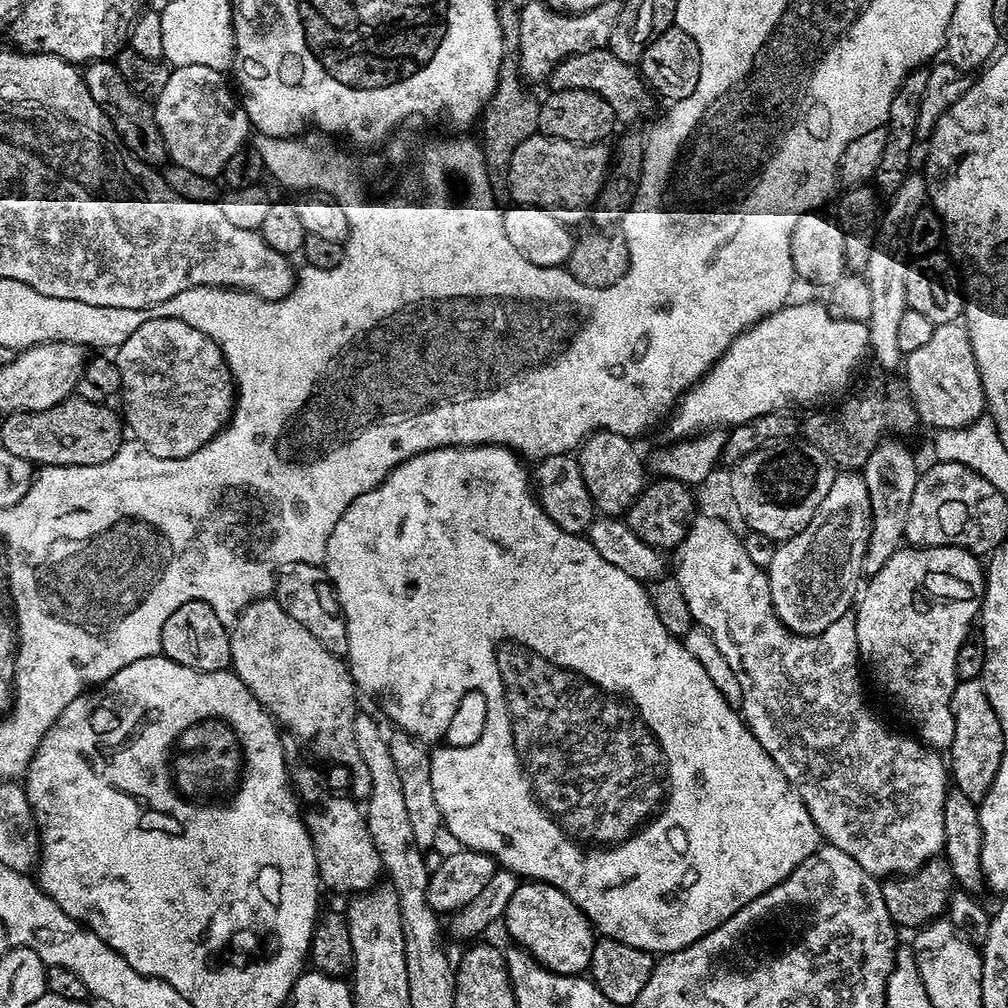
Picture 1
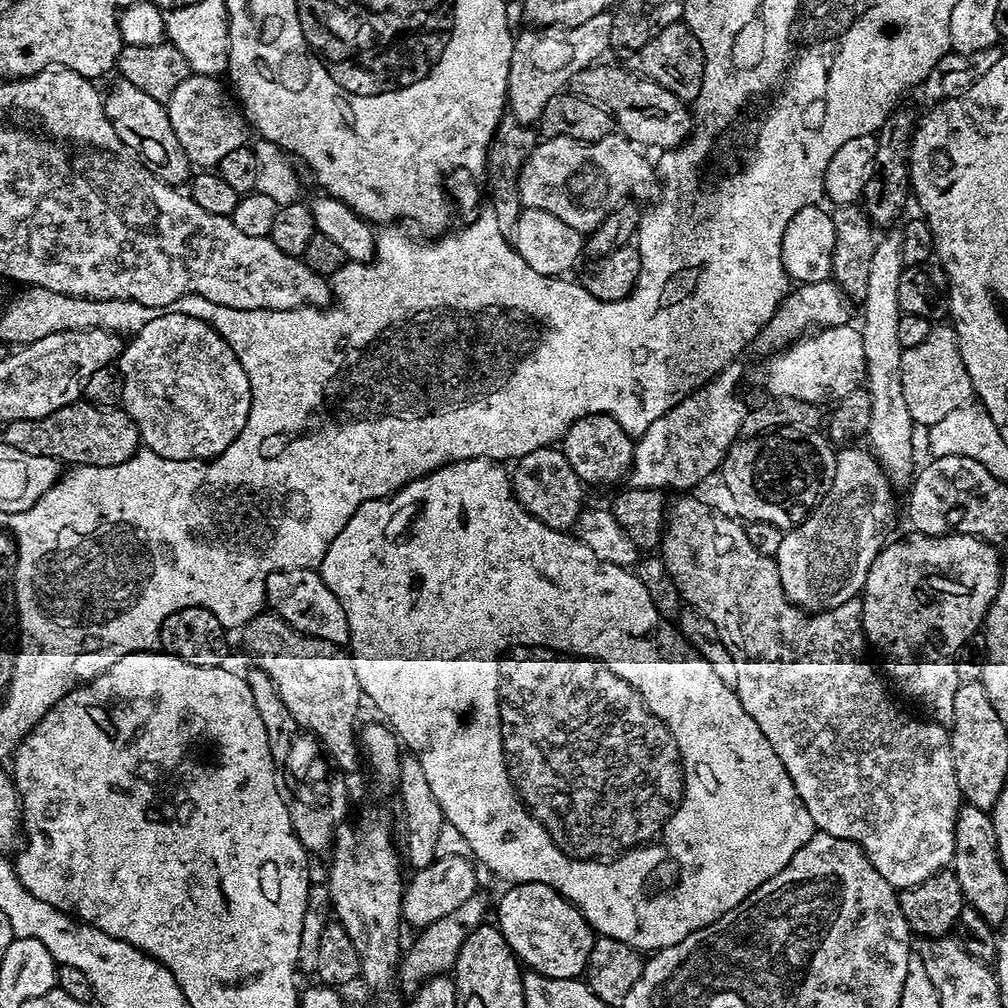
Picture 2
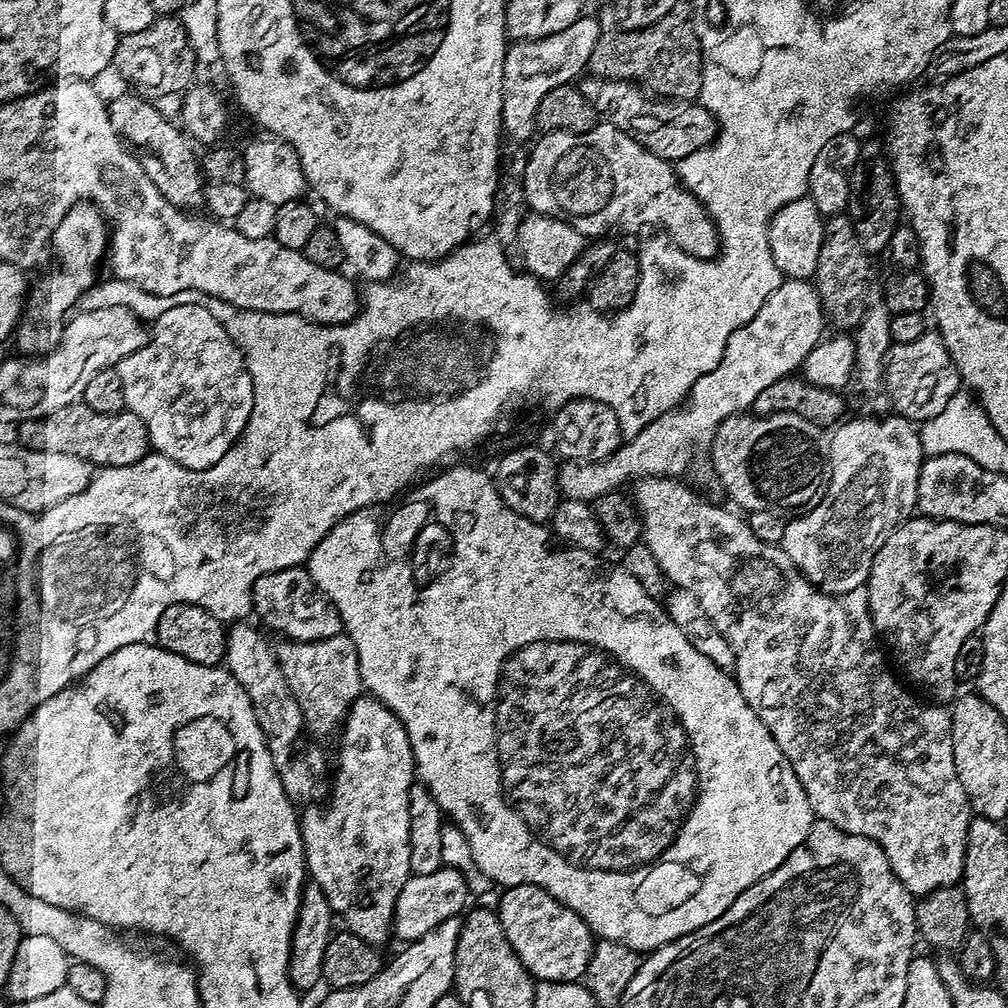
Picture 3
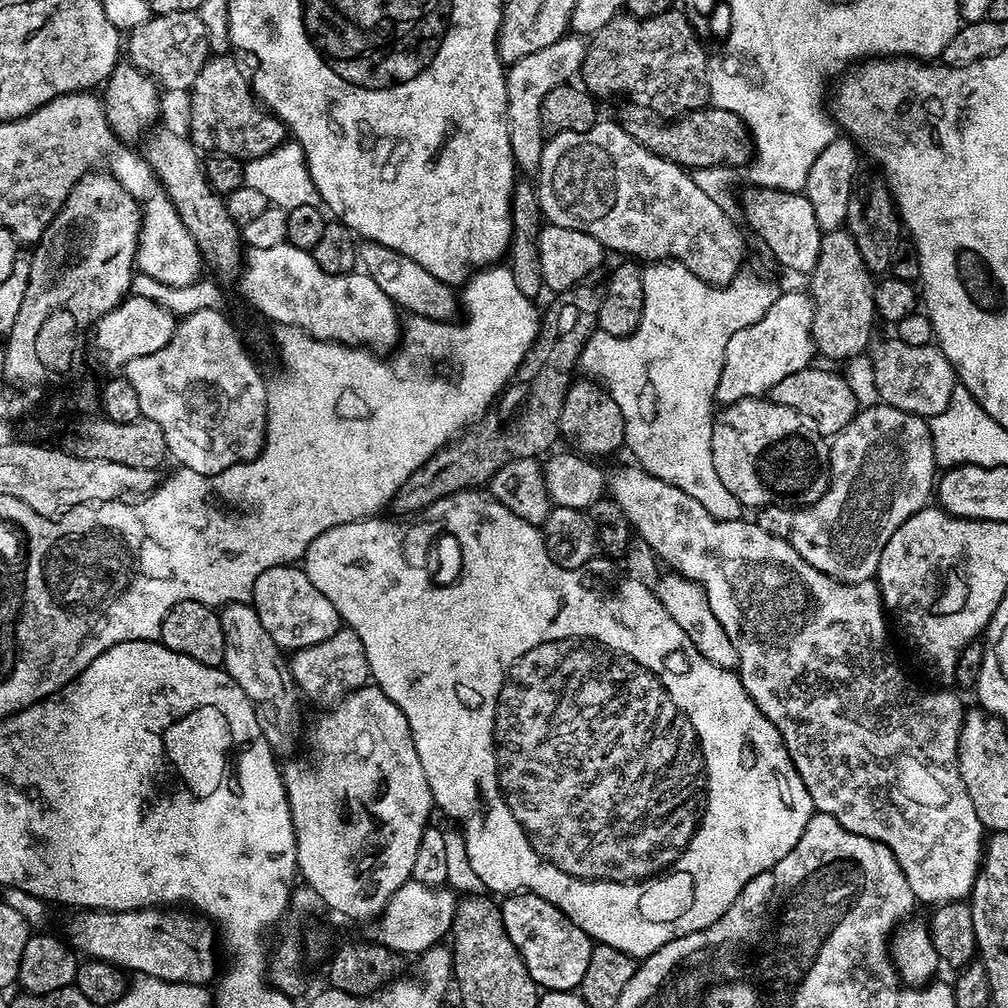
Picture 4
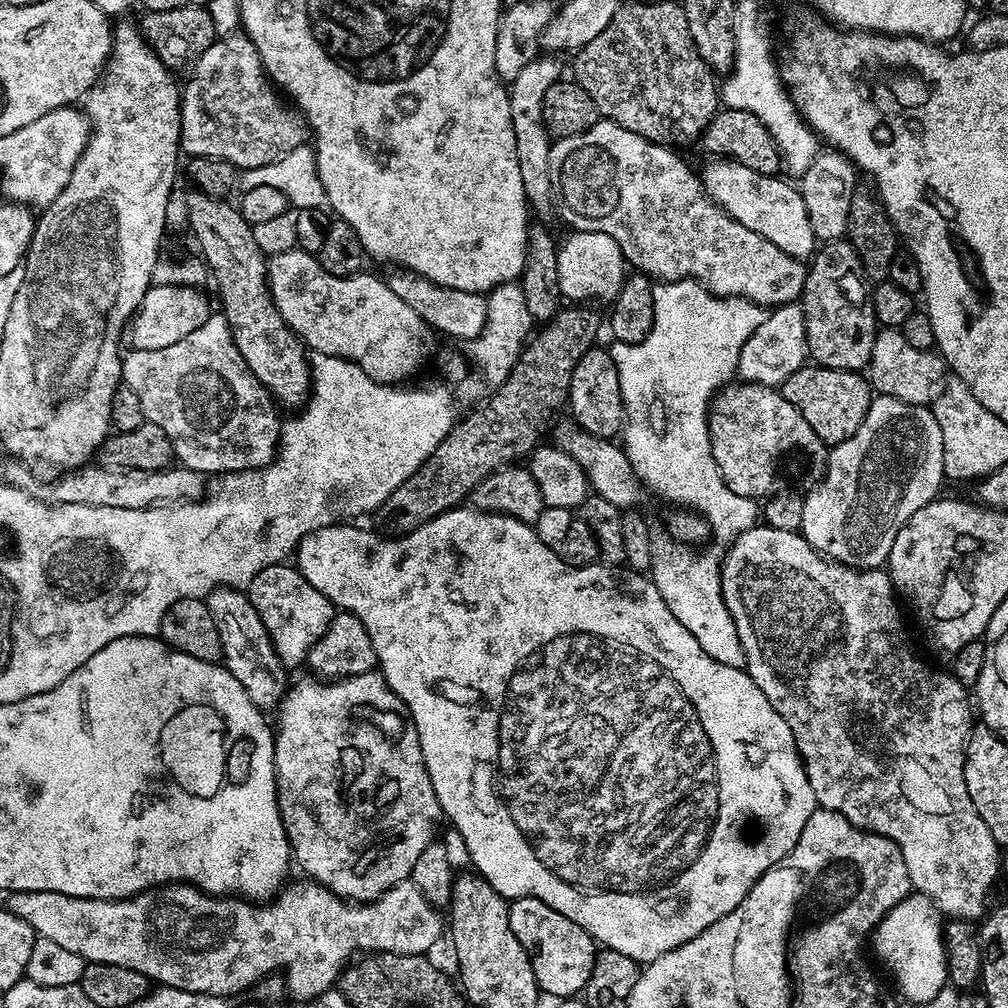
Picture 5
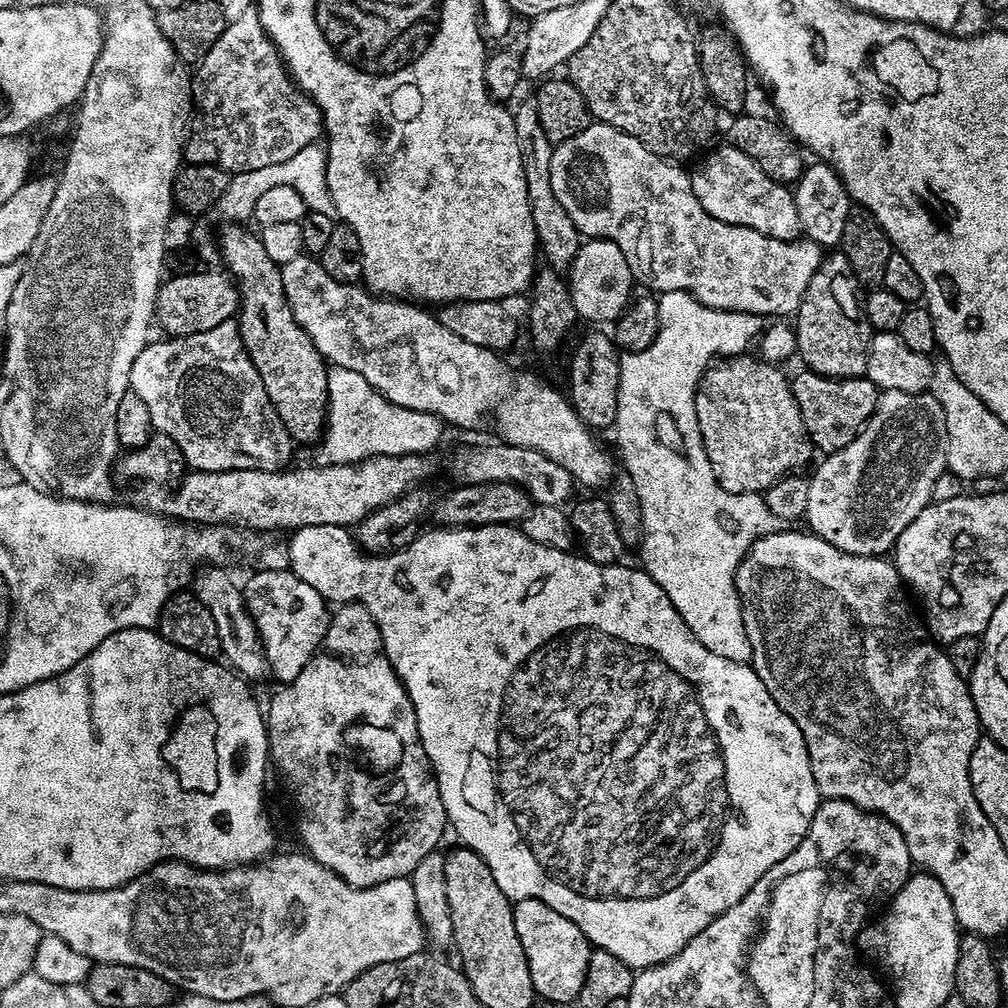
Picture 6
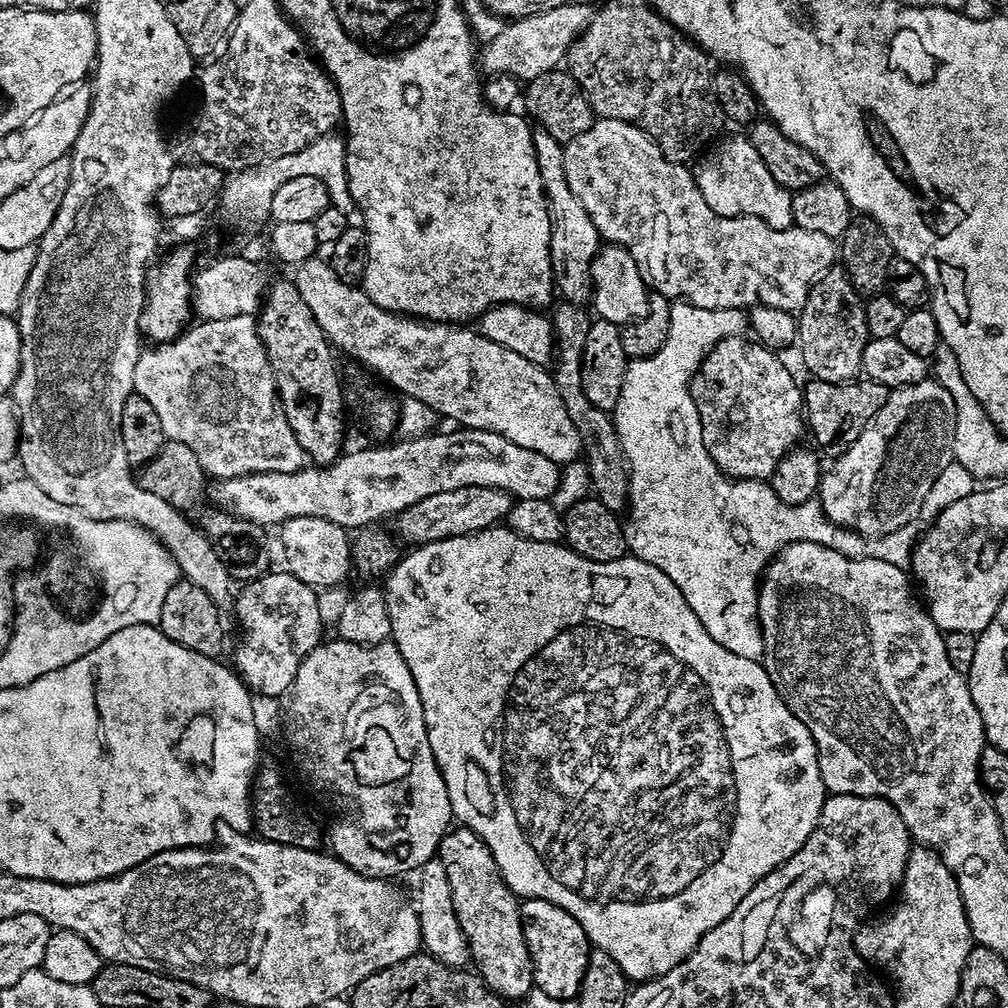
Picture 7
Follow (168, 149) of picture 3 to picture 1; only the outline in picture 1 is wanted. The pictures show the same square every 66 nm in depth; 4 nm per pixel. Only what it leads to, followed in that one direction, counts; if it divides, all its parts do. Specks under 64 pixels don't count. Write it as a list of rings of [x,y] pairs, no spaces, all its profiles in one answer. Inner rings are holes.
[[[110,60],[91,61],[83,69],[82,75],[91,98],[94,102],[98,103],[99,108],[103,110],[103,113],[106,114],[108,118],[110,118],[117,139],[120,140],[125,148],[127,148],[128,152],[135,156],[137,160],[141,160],[150,166],[157,166],[156,164],[162,161],[162,163],[165,163],[168,158],[167,150],[165,142],[155,122],[153,107],[149,103],[146,104],[143,101],[145,99],[139,93],[135,92],[132,85],[128,83],[125,77],[116,68],[115,63]]]

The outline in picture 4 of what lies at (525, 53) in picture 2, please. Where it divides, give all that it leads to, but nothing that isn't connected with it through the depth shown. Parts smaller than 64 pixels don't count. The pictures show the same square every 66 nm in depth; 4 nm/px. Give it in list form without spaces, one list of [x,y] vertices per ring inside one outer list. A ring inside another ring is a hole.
[[[565,34],[553,45],[535,50],[534,54],[520,58],[507,69],[504,81],[508,99],[510,150],[521,173],[536,174],[540,171],[542,150],[546,143],[546,133],[542,126],[542,98],[546,98],[546,94],[554,90],[554,86],[569,83],[579,73],[587,49],[588,45],[583,35]]]

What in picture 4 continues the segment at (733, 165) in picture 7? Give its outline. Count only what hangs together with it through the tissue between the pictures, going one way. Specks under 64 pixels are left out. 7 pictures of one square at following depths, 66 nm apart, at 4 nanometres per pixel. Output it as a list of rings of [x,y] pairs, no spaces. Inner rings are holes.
[[[745,187],[744,214],[772,256],[792,272],[811,274],[818,262],[821,230],[814,218],[814,206],[799,192],[779,192],[776,188]]]

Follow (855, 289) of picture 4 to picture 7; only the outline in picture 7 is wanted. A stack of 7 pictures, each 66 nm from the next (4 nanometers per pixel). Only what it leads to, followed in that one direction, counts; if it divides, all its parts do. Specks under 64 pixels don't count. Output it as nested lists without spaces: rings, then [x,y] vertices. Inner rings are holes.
[[[833,266],[810,290],[806,302],[798,313],[798,347],[804,364],[808,367],[808,376],[822,382],[846,384],[857,379],[862,372],[862,350],[866,350],[870,337],[866,330],[864,300],[852,288],[852,283],[843,267]]]

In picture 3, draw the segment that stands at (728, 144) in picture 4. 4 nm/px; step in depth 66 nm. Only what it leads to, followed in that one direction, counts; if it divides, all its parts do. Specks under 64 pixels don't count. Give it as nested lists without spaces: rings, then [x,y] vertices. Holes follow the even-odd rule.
[[[589,75],[587,79],[581,79],[578,84],[586,102],[590,102],[590,106],[594,106],[607,123],[627,132],[658,158],[679,162],[694,154],[694,150],[702,150],[716,138],[716,118],[698,102],[657,98],[630,80],[605,80],[593,75]]]

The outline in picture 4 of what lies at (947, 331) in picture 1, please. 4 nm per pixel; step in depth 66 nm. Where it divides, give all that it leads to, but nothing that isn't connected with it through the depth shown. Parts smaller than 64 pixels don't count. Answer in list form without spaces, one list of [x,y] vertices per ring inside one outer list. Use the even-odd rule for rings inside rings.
[[[892,338],[880,352],[872,380],[881,401],[915,416],[931,418],[942,414],[952,401],[952,391],[958,386],[956,369],[935,343],[926,346],[906,346],[906,342]]]

